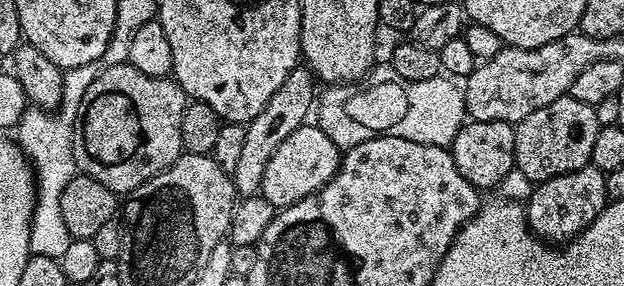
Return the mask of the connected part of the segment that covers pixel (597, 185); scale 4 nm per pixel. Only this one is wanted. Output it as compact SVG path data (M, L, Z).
M591 166L552 177L537 184L531 191L534 192L530 195L530 203L525 204L526 222L535 236L550 241L566 241L581 233L605 209L608 202L606 172Z

